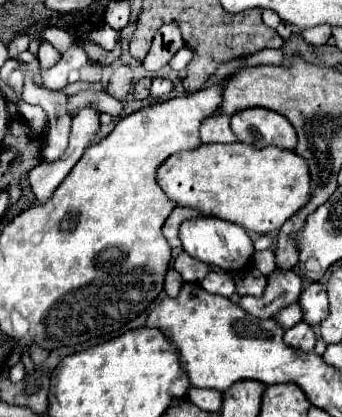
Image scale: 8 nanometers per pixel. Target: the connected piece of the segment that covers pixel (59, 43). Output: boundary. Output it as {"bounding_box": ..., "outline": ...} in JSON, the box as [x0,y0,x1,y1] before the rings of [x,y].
{"bounding_box":[43,27,73,53],"outline":[[[49,27],[49,29],[45,29],[43,31],[43,39],[47,39],[57,51],[61,51],[61,53],[65,53],[71,45],[73,45],[73,39],[65,33],[65,31],[61,31],[59,27]]]}

